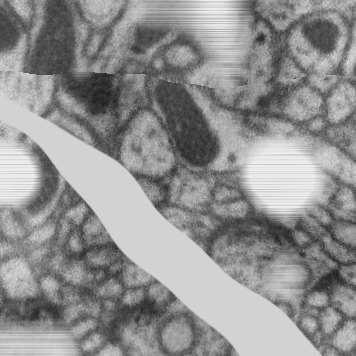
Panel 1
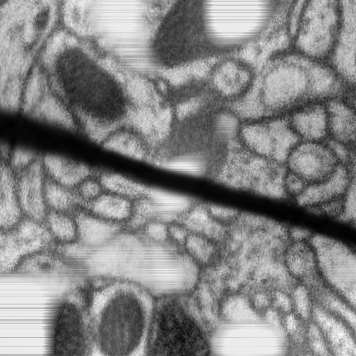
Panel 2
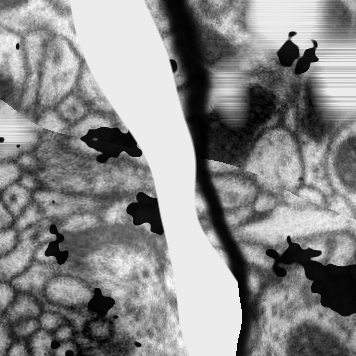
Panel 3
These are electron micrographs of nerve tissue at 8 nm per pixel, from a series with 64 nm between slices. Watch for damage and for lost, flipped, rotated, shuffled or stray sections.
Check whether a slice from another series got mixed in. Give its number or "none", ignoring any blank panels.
none

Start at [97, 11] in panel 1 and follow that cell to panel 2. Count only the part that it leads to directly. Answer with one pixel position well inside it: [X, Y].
[85, 10]

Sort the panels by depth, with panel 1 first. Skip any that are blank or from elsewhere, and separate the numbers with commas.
1, 3, 2

